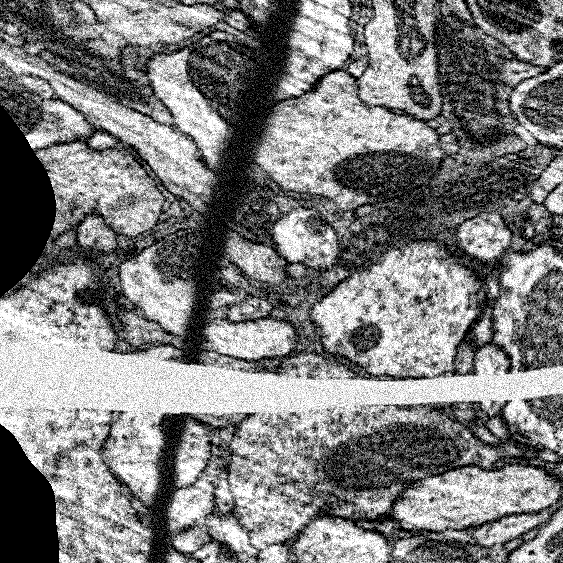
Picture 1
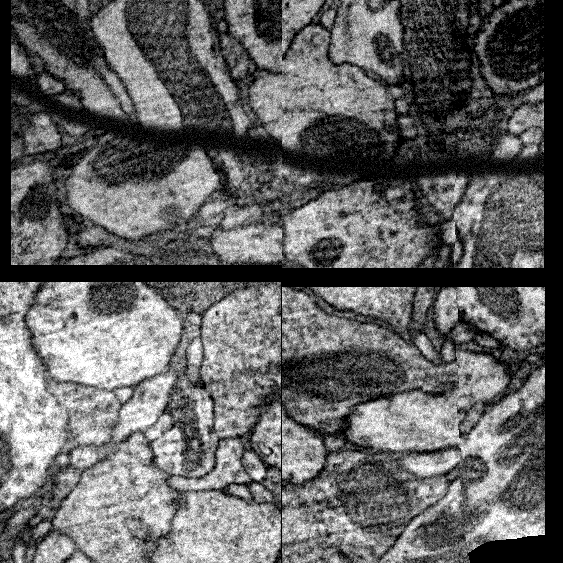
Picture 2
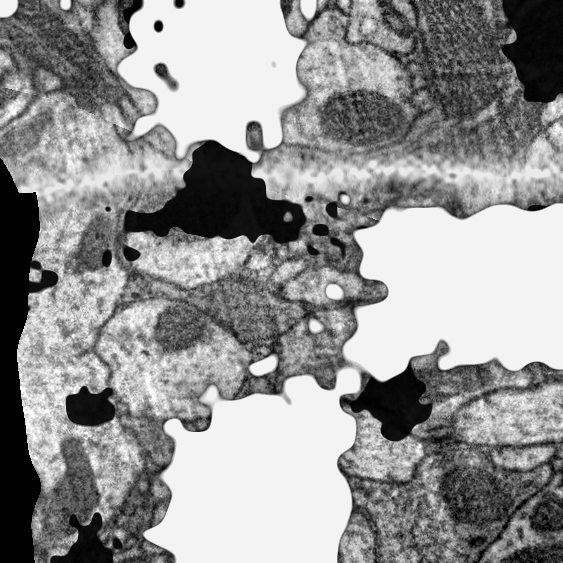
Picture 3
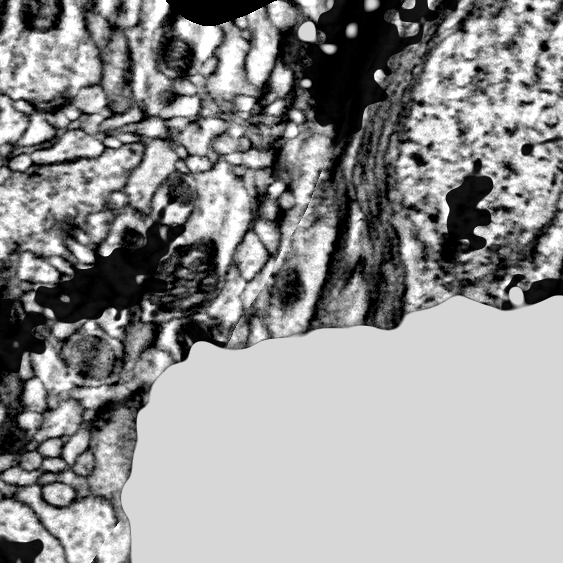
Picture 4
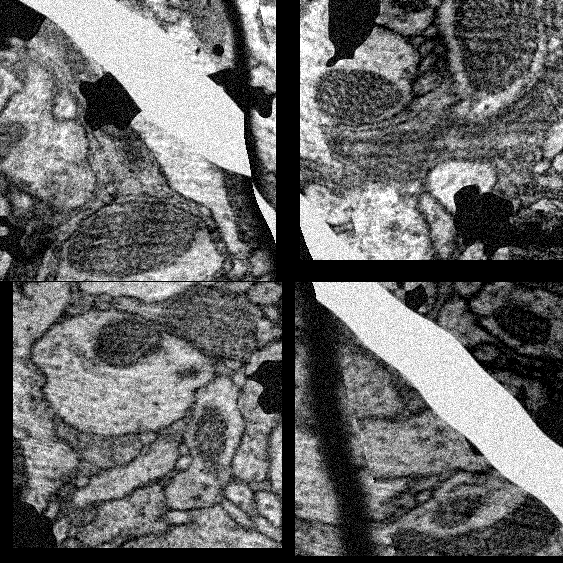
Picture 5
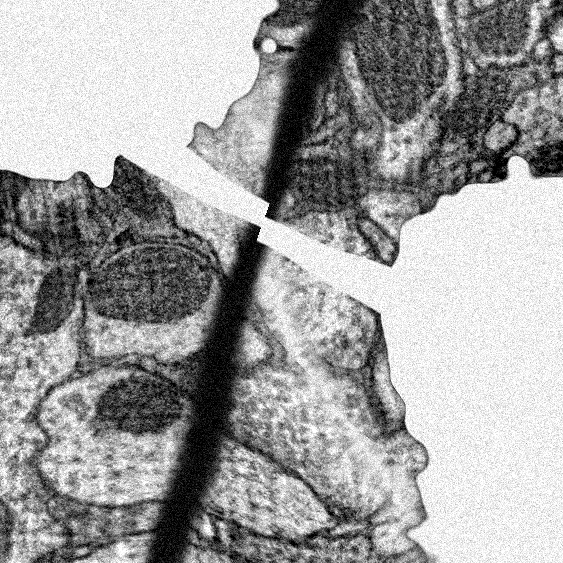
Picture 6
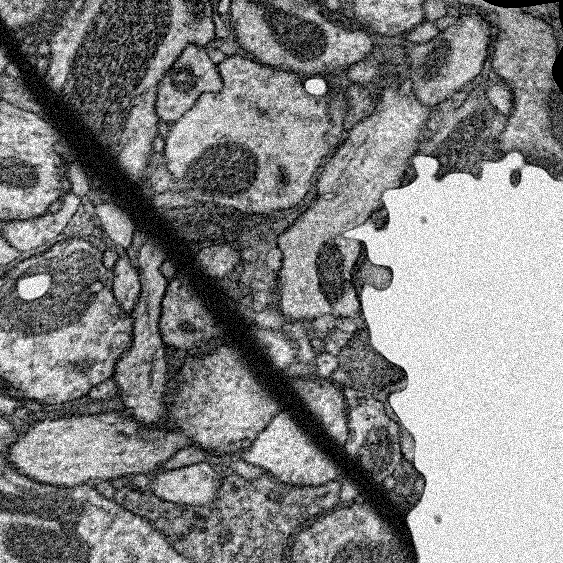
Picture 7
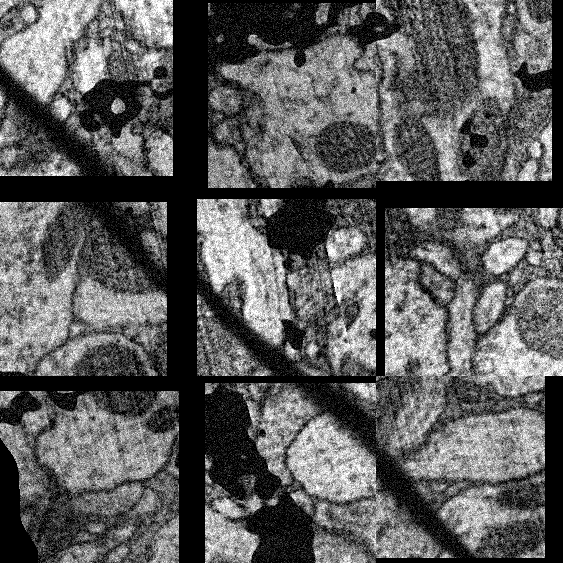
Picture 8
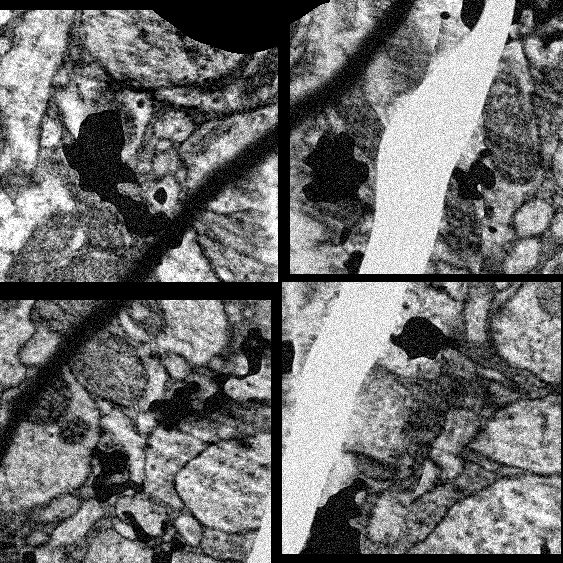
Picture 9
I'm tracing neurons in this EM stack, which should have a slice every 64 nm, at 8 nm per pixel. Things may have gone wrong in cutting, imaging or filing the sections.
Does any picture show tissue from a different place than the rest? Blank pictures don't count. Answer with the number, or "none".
4

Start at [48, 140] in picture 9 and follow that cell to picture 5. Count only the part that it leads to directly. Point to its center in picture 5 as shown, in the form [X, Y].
[66, 107]

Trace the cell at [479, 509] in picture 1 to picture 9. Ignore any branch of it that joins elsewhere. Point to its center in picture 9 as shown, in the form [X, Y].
[552, 436]

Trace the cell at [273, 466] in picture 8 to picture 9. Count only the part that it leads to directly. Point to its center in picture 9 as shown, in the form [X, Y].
[376, 416]

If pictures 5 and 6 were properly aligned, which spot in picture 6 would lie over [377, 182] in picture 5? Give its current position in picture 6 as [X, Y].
[322, 208]

